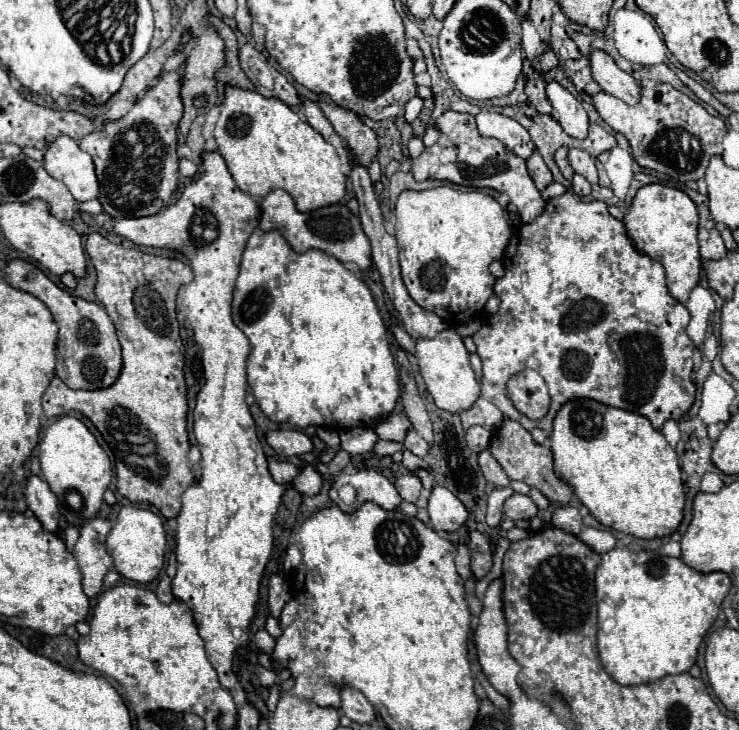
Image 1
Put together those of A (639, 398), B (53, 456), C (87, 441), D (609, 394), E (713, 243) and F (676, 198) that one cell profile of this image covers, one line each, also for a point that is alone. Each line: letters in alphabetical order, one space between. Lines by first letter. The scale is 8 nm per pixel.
A D
B C
E
F

